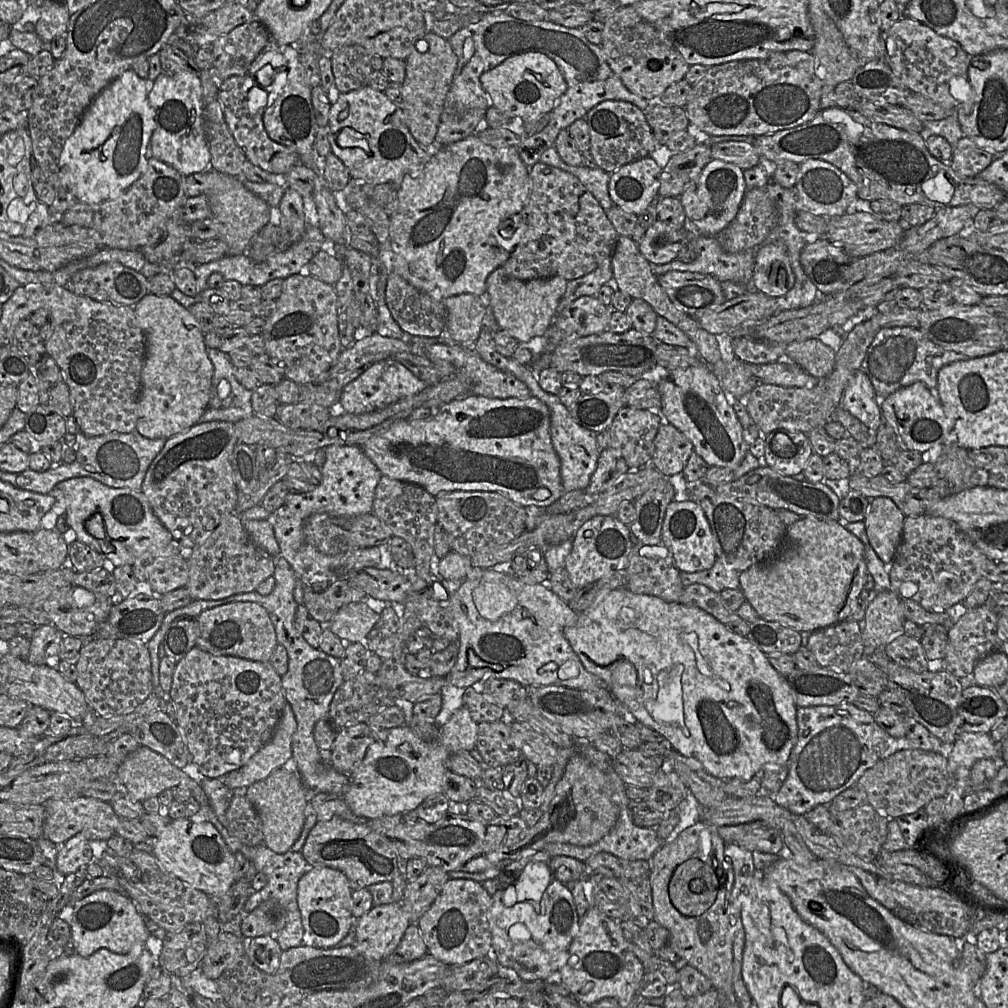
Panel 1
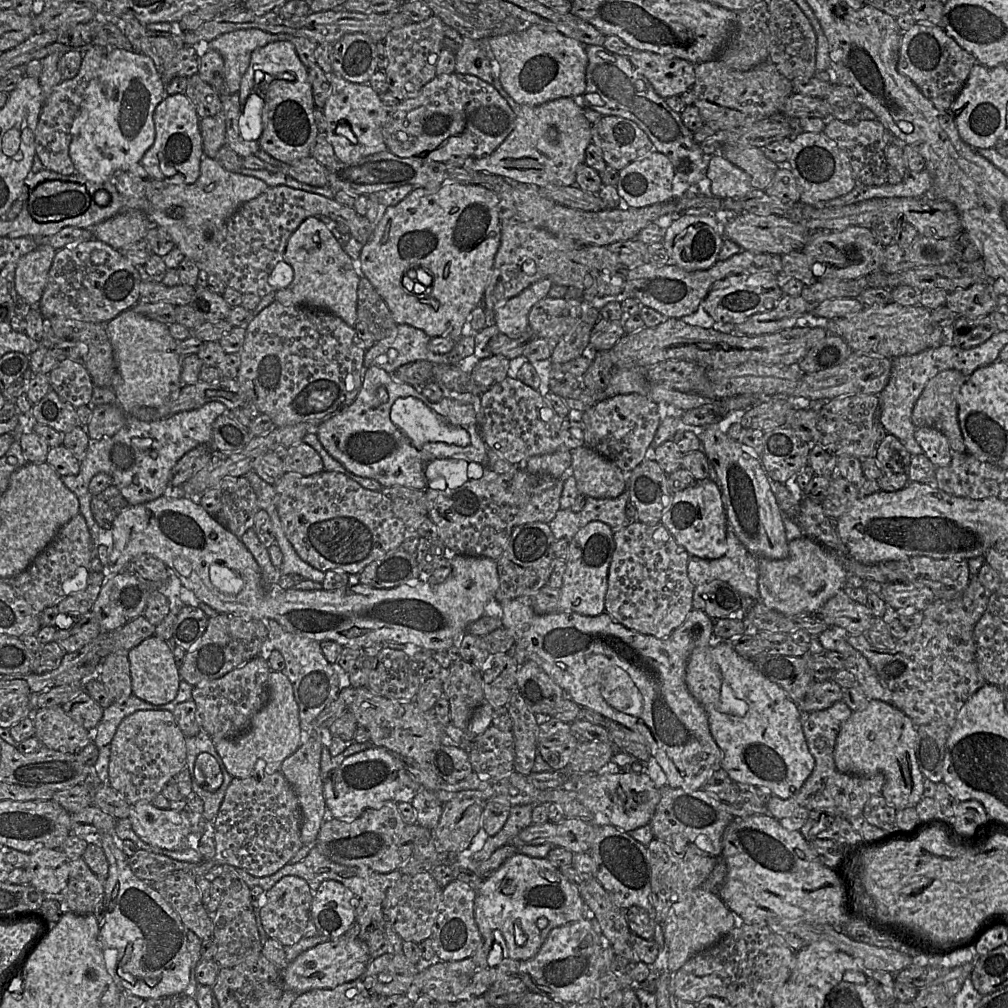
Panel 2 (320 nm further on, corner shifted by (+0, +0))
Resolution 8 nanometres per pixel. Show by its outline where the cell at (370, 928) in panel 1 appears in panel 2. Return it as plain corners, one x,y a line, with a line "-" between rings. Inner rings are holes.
329,938
328,941
305,950
293,961
287,963
282,969
282,982
285,989
297,993
334,988
360,978
371,959
367,945
359,938

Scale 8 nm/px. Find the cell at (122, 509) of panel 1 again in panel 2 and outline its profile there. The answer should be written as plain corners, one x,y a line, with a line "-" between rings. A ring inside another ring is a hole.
162,495
150,502
128,505
114,520
112,524
113,533
113,547
108,557
108,564
105,565
107,577
114,576
122,572
123,566
132,561
135,557
141,554
152,555
172,570
172,572
179,578
182,585
192,592
203,602
214,608
218,613
227,613
233,616
240,617
244,620
264,620
273,619
277,621
285,630
300,636
305,636
316,640
318,642
331,640
337,642
343,647
364,649
374,644
381,642
397,642
399,644
412,645
420,648
432,650
434,653
437,651
447,651
451,646
460,646
461,640
467,633
467,627
484,616
484,611
487,603
491,599
495,599
495,594
499,587
499,577
497,571
497,562
488,557
470,557
466,555
451,555
452,570
446,581
440,584
431,584
424,577
419,577
414,581
407,582
395,588
380,589
371,586
358,584
355,586
345,586
336,590
297,590
297,589
283,589
277,585
272,585
266,588
261,579
260,568
255,561
252,554
242,543
241,539
236,537
230,531
221,526
214,520
209,513
198,503
185,497
169,498

